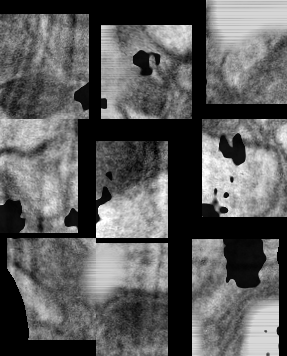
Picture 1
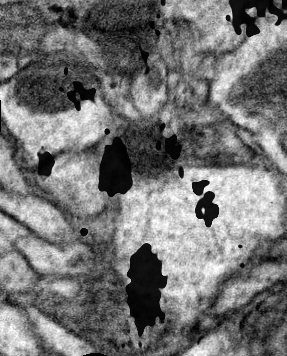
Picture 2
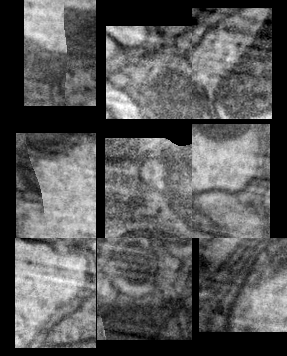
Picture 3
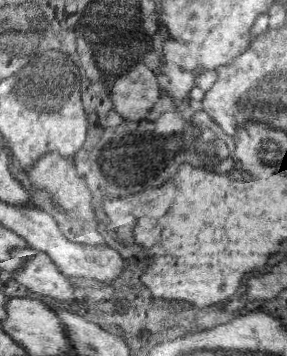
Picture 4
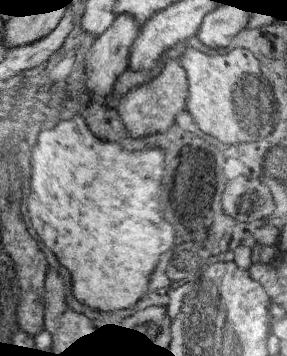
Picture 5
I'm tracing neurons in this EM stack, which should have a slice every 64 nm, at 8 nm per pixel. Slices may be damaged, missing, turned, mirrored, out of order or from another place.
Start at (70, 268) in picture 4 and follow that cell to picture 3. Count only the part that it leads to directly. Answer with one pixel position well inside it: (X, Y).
(129, 30)

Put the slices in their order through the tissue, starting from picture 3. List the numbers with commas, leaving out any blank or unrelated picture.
3, 1, 5, 2, 4

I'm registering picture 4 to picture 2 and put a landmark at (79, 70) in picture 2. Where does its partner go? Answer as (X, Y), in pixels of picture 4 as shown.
(66, 70)

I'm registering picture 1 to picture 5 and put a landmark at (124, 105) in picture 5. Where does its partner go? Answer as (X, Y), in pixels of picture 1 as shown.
(45, 212)

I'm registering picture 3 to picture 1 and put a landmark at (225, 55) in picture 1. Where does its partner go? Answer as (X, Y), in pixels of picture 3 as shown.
(192, 52)

